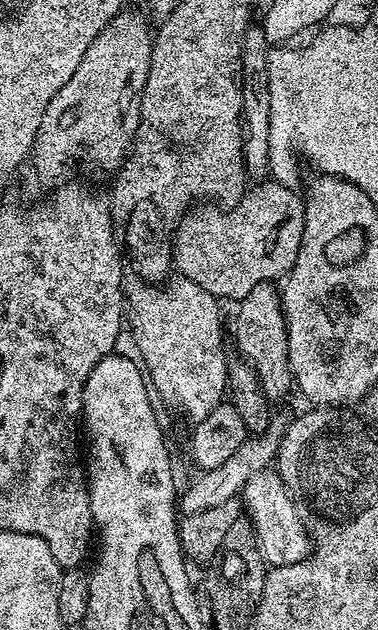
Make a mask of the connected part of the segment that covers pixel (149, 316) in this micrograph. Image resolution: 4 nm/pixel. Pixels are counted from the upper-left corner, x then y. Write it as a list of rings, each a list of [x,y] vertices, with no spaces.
[[[182,276],[176,277],[169,286],[147,286],[133,302],[137,320],[128,321],[128,329],[133,329],[138,357],[146,370],[152,387],[173,396],[180,408],[191,418],[192,423],[200,422],[213,410],[222,405],[227,394],[228,354],[225,354],[223,332],[221,330],[220,301],[206,292],[205,288]]]

